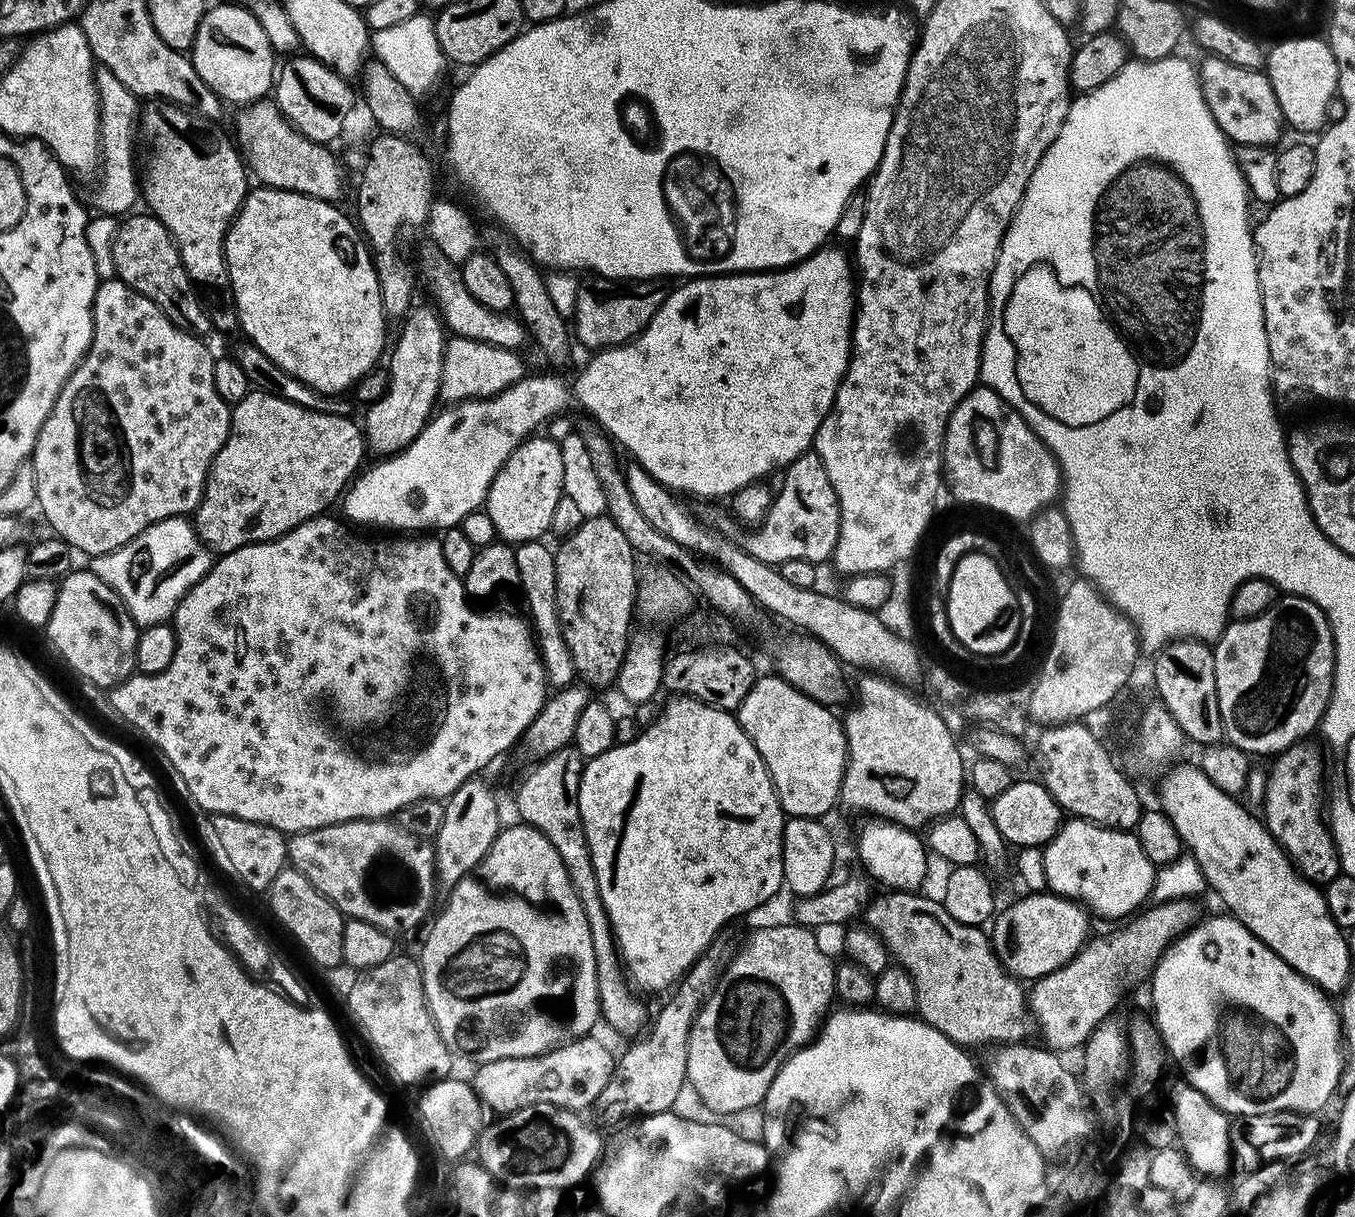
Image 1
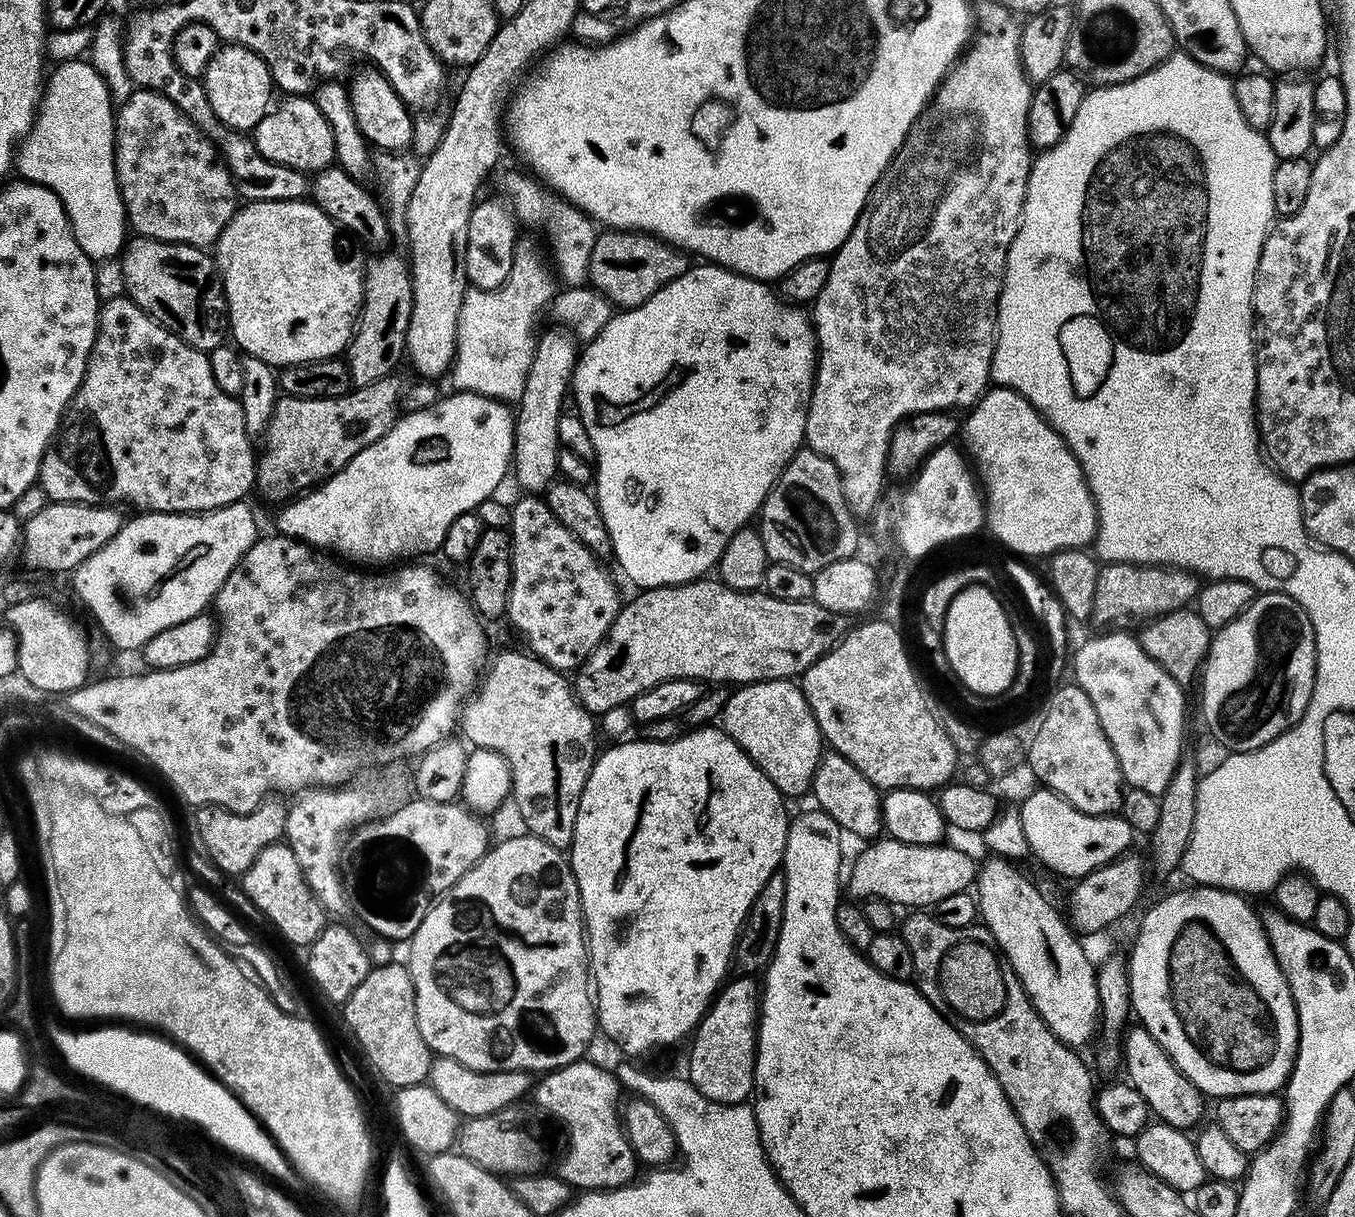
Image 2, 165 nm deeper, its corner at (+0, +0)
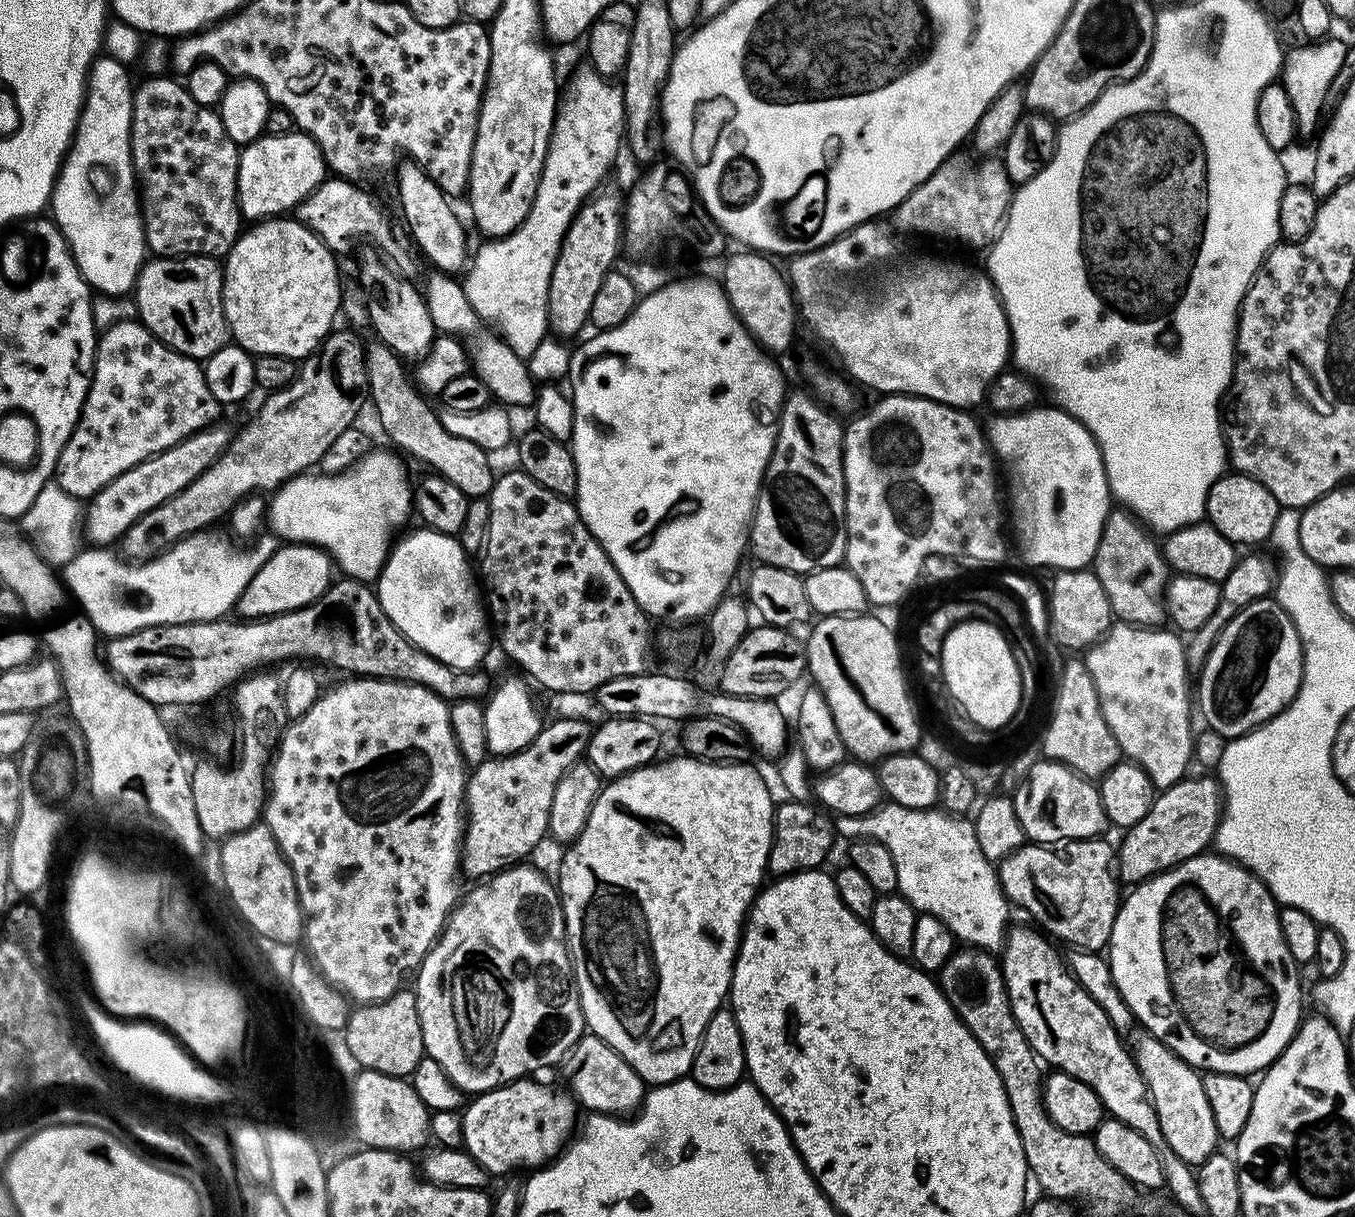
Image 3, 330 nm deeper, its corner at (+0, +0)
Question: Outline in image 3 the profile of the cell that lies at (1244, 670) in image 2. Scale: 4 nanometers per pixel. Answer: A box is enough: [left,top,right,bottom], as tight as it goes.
[1200,598,1304,738]

